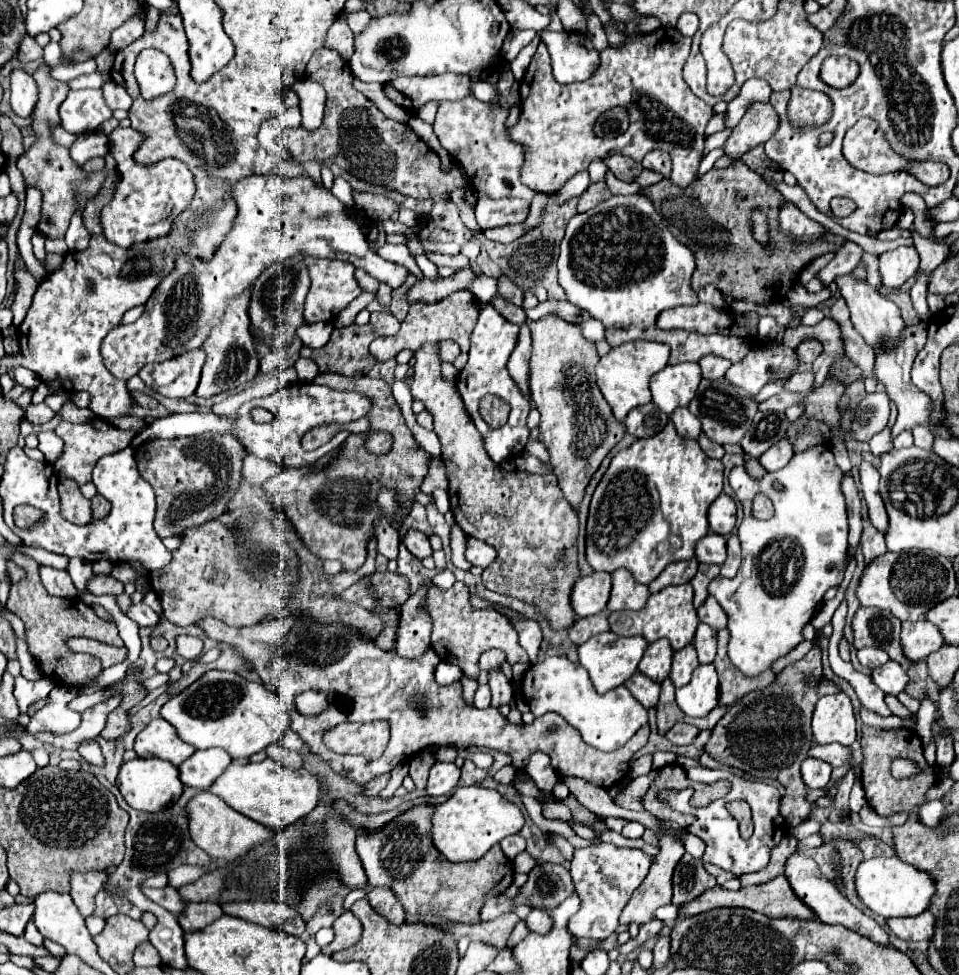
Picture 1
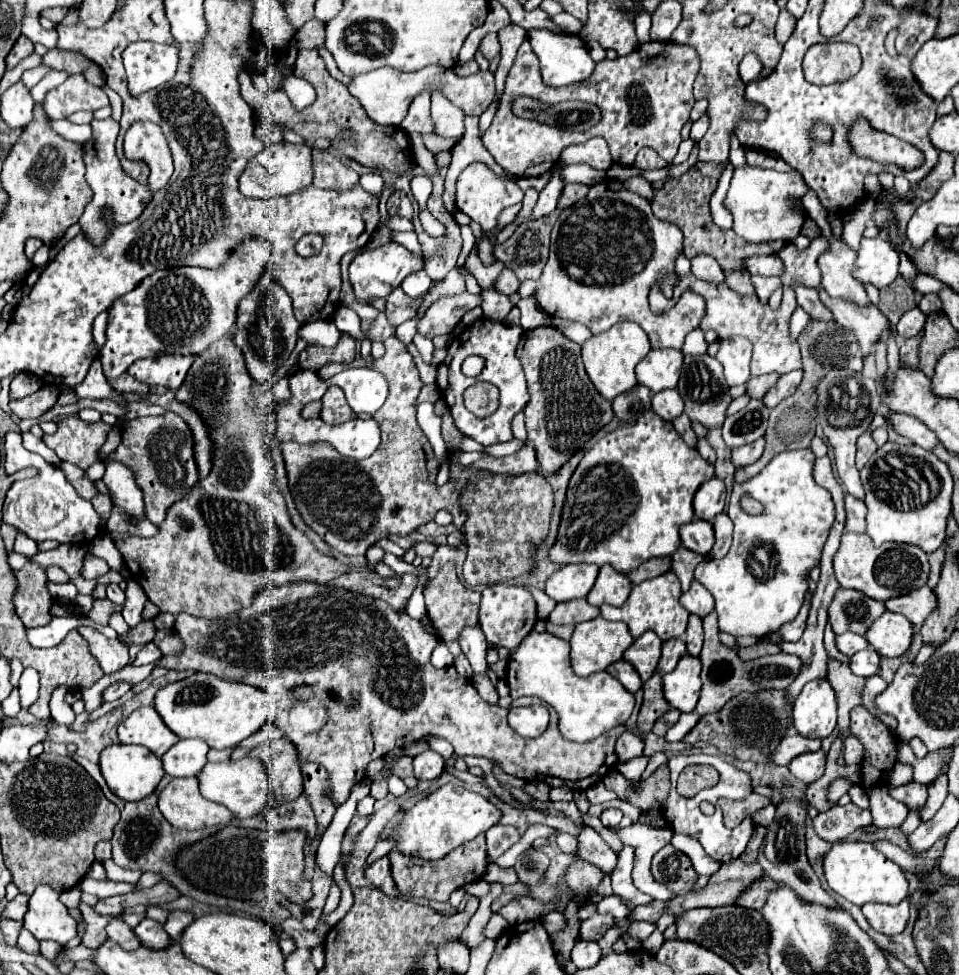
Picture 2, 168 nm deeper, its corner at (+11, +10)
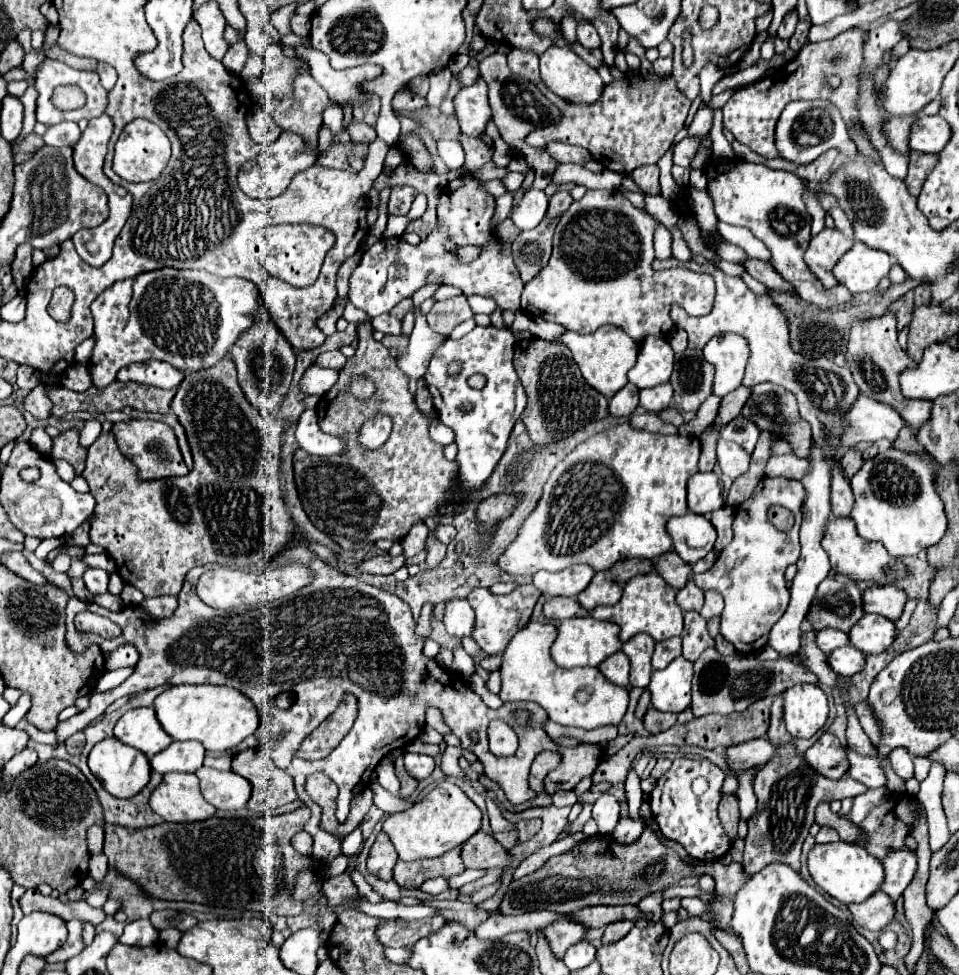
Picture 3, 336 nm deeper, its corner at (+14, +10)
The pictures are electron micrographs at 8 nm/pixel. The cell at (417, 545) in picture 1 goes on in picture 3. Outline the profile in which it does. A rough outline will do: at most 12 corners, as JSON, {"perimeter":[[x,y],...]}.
{"perimeter":[[428,537],[426,565],[436,565],[446,557],[446,545]]}

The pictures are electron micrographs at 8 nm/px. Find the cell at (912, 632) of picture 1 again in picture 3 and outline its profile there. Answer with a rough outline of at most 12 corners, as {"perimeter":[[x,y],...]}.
{"perimeter":[[864,615],[850,631],[850,643],[866,655],[886,651],[894,623]]}

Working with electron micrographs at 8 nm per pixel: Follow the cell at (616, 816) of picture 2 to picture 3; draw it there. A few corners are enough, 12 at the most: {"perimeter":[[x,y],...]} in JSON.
{"perimeter":[[602,793],[592,809],[598,831],[612,833],[620,803]]}

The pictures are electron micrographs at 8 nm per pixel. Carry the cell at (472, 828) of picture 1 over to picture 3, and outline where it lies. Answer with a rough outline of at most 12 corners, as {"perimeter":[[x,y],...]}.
{"perimeter":[[442,781],[386,817],[398,859],[438,857],[480,829],[482,813]]}

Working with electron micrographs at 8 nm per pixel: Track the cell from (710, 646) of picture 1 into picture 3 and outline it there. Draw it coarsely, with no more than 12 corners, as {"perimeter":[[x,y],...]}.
{"perimeter":[[698,611],[684,615],[684,649],[688,661],[696,661],[714,645],[706,621]]}

